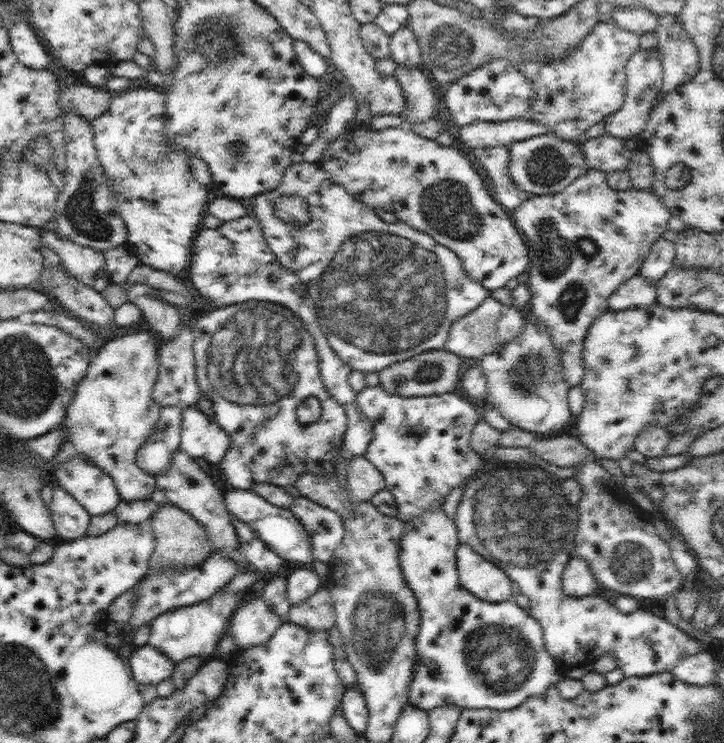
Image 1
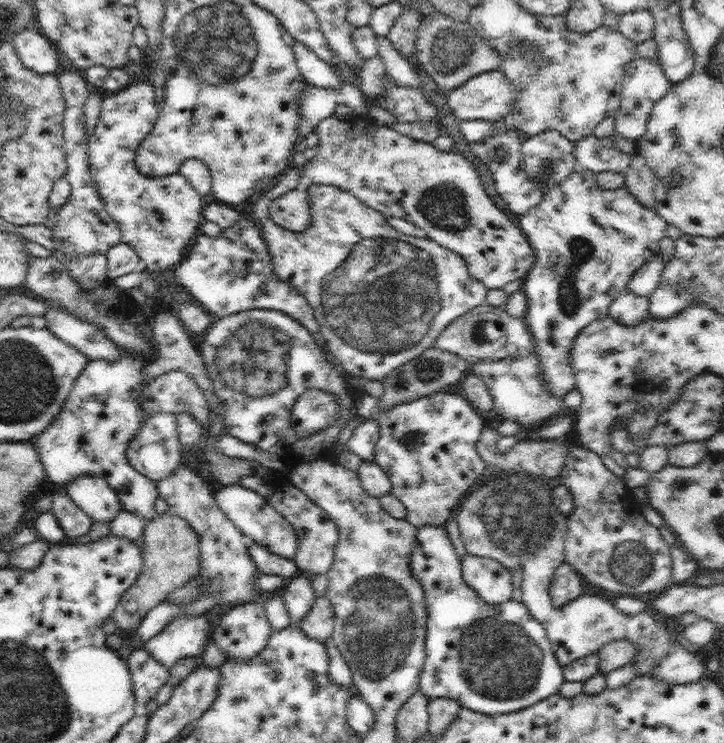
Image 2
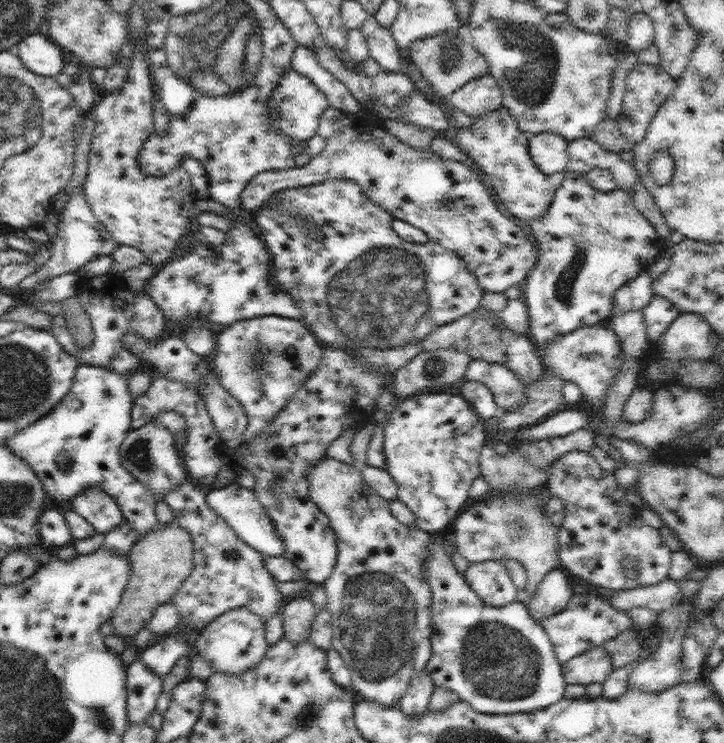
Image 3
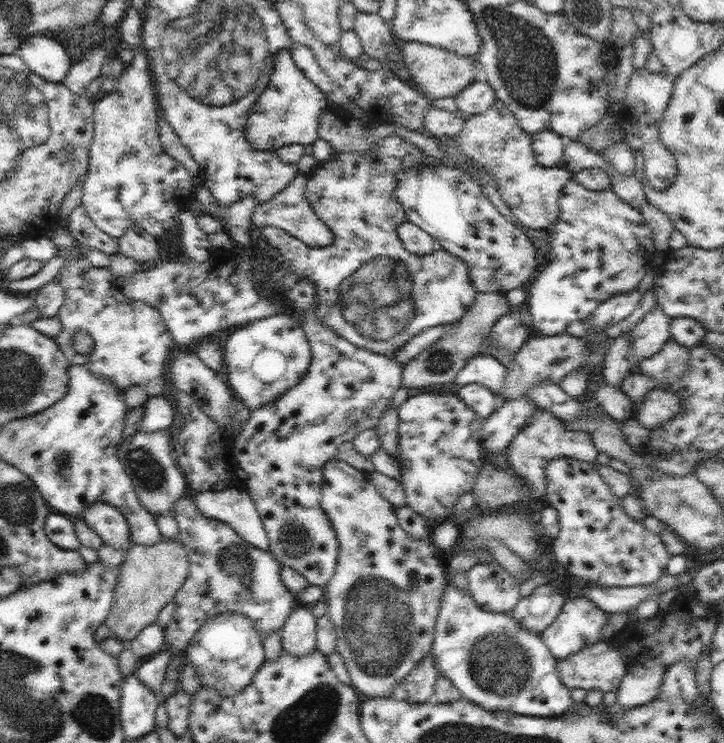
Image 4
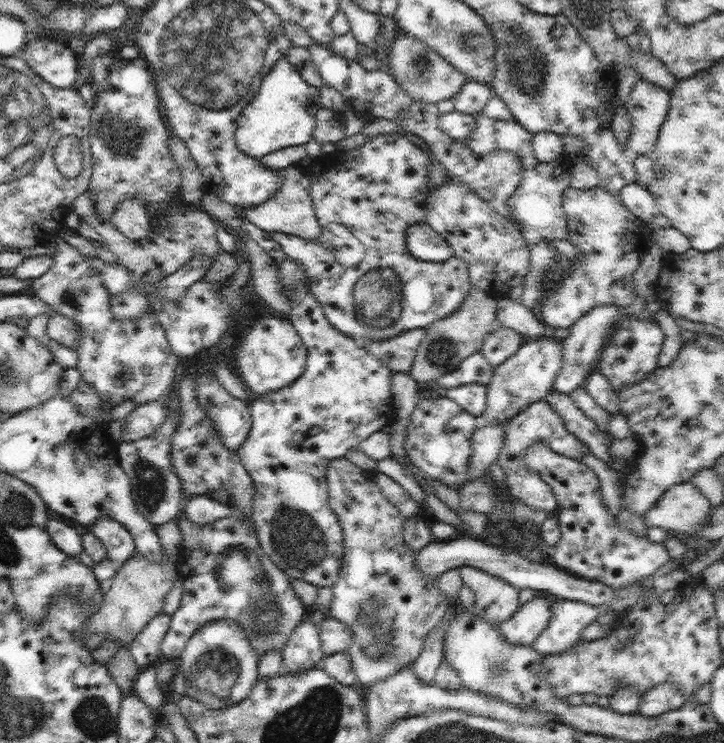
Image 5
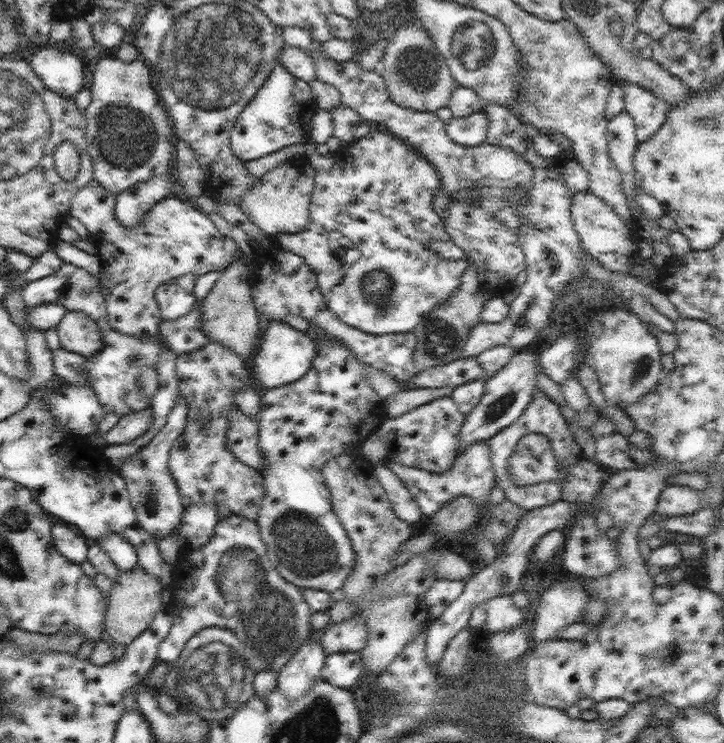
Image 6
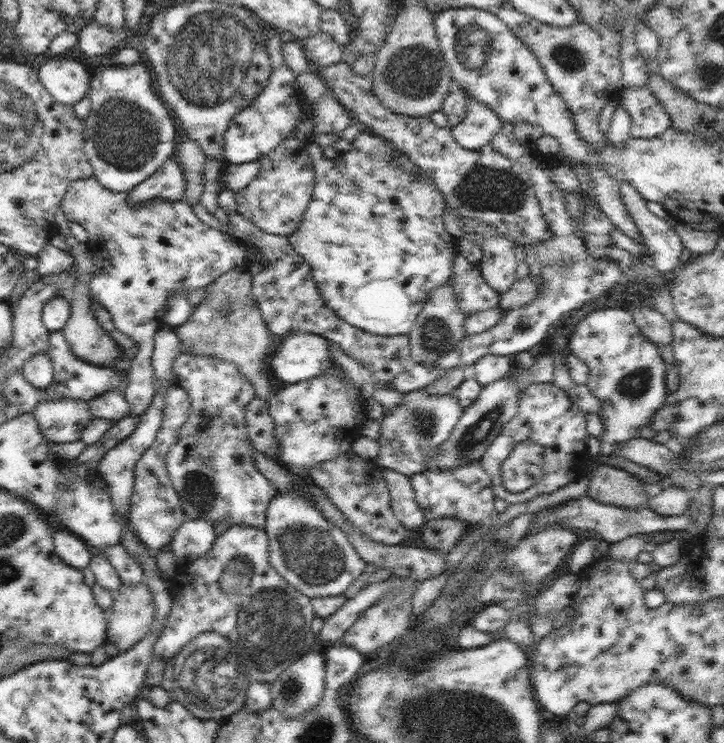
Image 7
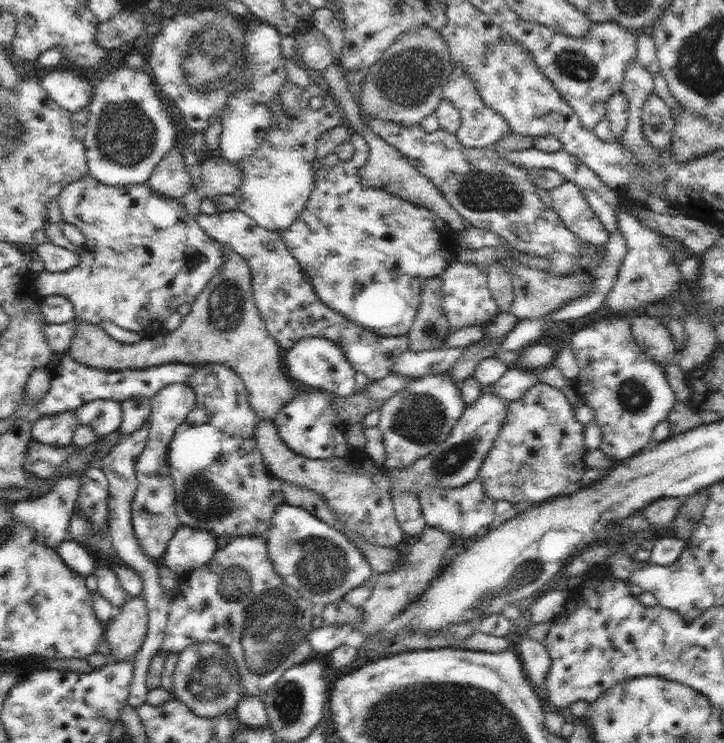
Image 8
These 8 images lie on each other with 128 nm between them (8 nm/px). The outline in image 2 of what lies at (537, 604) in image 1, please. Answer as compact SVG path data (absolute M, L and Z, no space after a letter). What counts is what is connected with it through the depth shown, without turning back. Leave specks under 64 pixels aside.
M493 473L490 482L477 485L469 490L468 494L461 500L461 505L456 514L458 528L462 543L466 547L466 553L497 560L508 570L522 568L523 583L523 603L530 615L546 628L546 632L560 666L573 662L578 658L585 657L590 653L597 653L605 644L615 640L629 640L636 643L639 653L632 660L635 662L639 675L651 674L658 666L658 663L668 654L668 651L679 644L678 639L672 637L672 632L668 630L666 624L660 624L653 618L653 612L648 609L634 616L626 615L616 609L615 603L604 600L598 595L580 595L576 599L570 600L560 608L554 607L550 598L550 585L554 578L556 569L565 561L564 540L568 518L558 510L558 505L554 503L554 496L550 494L550 488L542 482L535 480L535 477L526 473L503 474Z

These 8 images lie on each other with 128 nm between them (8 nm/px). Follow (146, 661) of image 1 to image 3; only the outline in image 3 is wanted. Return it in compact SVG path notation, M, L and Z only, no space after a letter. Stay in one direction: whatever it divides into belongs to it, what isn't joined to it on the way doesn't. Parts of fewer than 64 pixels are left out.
M137 658L127 666L127 717L129 725L146 722L157 708L163 679Z

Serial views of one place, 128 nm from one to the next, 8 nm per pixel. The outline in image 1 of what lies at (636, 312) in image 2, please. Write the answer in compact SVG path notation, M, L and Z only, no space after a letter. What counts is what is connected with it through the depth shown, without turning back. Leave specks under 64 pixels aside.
M636 273L610 295L609 308L612 311L626 310L630 307L650 306L655 302L657 302L655 284Z

